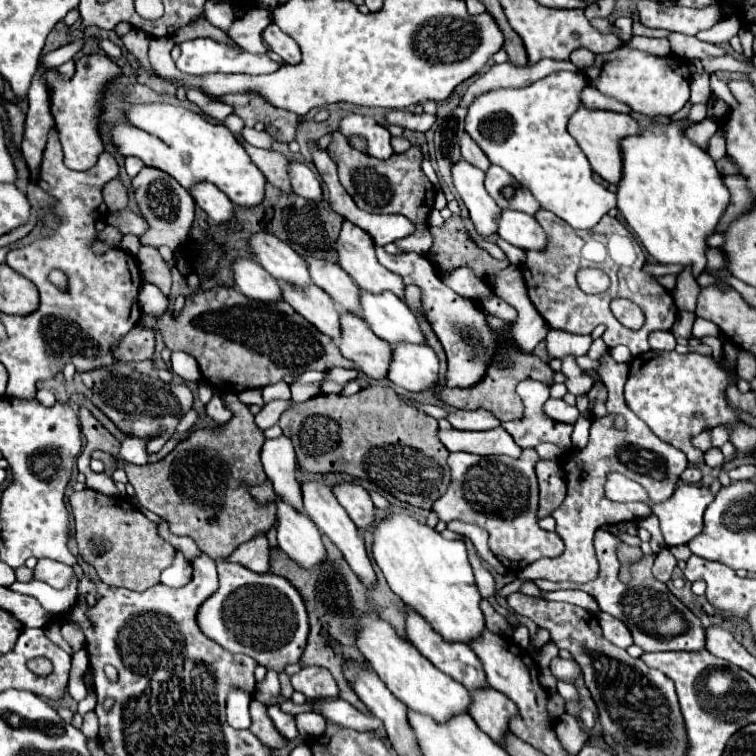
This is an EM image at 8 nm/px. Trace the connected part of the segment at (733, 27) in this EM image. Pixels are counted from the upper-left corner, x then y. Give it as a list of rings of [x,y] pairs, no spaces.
[[[730,15],[718,22],[712,28],[699,32],[696,37],[704,42],[713,44],[724,43],[736,36],[741,28],[741,23],[736,15]]]

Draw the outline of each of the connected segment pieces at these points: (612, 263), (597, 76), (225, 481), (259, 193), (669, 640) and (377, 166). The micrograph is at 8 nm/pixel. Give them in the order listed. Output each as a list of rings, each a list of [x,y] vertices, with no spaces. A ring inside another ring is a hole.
[[[538,210],[534,216],[548,236],[548,248],[544,252],[528,250],[526,264],[522,264],[522,274],[528,286],[528,294],[536,310],[548,322],[550,328],[562,328],[574,334],[592,334],[592,330],[600,324],[606,326],[602,340],[608,348],[624,344],[630,348],[632,356],[640,356],[650,350],[648,334],[654,330],[670,330],[676,322],[678,308],[674,306],[672,296],[652,280],[652,276],[642,272],[642,264],[646,262],[644,252],[636,238],[626,230],[626,226],[612,216],[604,216],[594,228],[578,230],[570,224],[562,222],[556,214],[548,210]],[[580,268],[600,268],[610,276],[610,288],[602,294],[586,294],[580,290],[576,282],[576,274]],[[614,298],[628,298],[636,302],[646,322],[640,330],[630,330],[622,326],[614,316],[608,316],[608,304]]]
[[[628,16],[618,18],[614,26],[618,28],[618,36],[624,44],[610,54],[598,54],[594,66],[584,70],[590,84],[602,94],[624,102],[626,106],[632,108],[632,112],[638,112],[648,118],[672,116],[674,112],[678,112],[688,102],[688,96],[690,96],[689,60],[682,61],[678,56],[660,58],[626,46],[626,42],[632,38],[632,18]]]
[[[224,394],[224,404],[232,412],[232,418],[218,428],[200,428],[182,440],[164,460],[146,466],[130,466],[130,462],[120,462],[128,474],[128,482],[136,490],[136,500],[142,508],[166,518],[170,532],[176,536],[190,536],[202,552],[210,558],[230,556],[242,542],[248,542],[258,532],[268,532],[276,522],[276,504],[258,506],[250,494],[252,484],[266,480],[260,450],[264,444],[264,432],[256,426],[254,416],[248,406],[238,400],[236,394]]]
[[[134,104],[128,110],[128,122],[132,126],[116,124],[112,128],[112,142],[118,146],[122,156],[142,158],[146,166],[164,170],[186,190],[198,182],[210,182],[238,206],[262,204],[266,176],[258,170],[258,166],[254,166],[246,150],[236,142],[224,124],[212,124],[201,114],[170,104]]]
[[[598,530],[594,536],[594,548],[600,562],[600,574],[590,584],[572,584],[572,582],[550,582],[550,580],[534,580],[540,590],[584,590],[588,592],[600,606],[602,612],[608,612],[630,628],[634,636],[634,644],[638,644],[644,652],[660,652],[660,650],[702,650],[706,648],[706,630],[700,622],[700,618],[686,608],[672,592],[668,592],[668,586],[652,576],[652,562],[654,558],[642,558],[632,566],[632,582],[622,584],[618,580],[618,568],[620,562],[616,558],[616,548],[620,544],[619,536]]]
[[[334,132],[328,152],[334,158],[334,162],[338,164],[338,174],[340,174],[342,186],[354,198],[358,208],[372,212],[372,214],[402,214],[418,226],[418,231],[414,234],[394,242],[402,252],[424,254],[430,250],[432,240],[430,240],[430,232],[426,226],[426,218],[432,210],[436,188],[422,172],[424,156],[422,156],[420,146],[412,146],[404,154],[392,154],[388,160],[378,160],[378,158],[372,158],[364,152],[350,148],[346,138],[342,138],[342,134]]]

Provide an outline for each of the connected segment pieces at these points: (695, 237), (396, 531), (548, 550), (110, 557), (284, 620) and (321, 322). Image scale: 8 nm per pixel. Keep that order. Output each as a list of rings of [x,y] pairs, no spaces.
[[[682,122],[650,124],[648,128],[640,130],[640,134],[624,138],[620,146],[624,156],[624,172],[616,192],[618,210],[622,212],[642,246],[658,264],[692,266],[693,277],[697,279],[706,268],[706,240],[714,234],[730,200],[730,194],[726,190],[726,184],[722,182],[714,160],[684,136]]]
[[[392,514],[374,528],[372,556],[384,572],[390,590],[418,612],[446,642],[470,644],[482,636],[486,630],[486,620],[480,610],[482,596],[476,588],[464,542],[444,540],[434,528],[406,514]]]
[[[534,448],[524,450],[520,458],[510,456],[476,456],[466,452],[452,452],[448,466],[452,470],[452,482],[444,496],[432,504],[432,512],[442,522],[468,522],[488,532],[488,546],[494,556],[510,572],[520,572],[524,566],[540,558],[556,558],[564,550],[564,542],[558,534],[546,532],[538,526],[538,480],[534,466],[538,454]]]
[[[86,488],[70,496],[70,506],[76,522],[79,555],[96,568],[104,584],[142,592],[148,586],[158,584],[160,572],[174,562],[174,548],[158,536],[156,524],[128,500],[120,496],[104,496]]]
[[[220,562],[218,578],[220,588],[198,608],[202,634],[228,652],[254,658],[268,670],[282,672],[286,664],[300,662],[310,634],[310,622],[298,590],[278,574],[258,574],[236,562]]]
[[[280,282],[280,286],[284,292],[284,300],[300,316],[304,316],[310,324],[314,324],[322,334],[338,342],[340,332],[342,332],[338,318],[342,316],[342,312],[324,290],[318,290],[318,286],[296,290],[294,286],[284,284],[284,282]]]

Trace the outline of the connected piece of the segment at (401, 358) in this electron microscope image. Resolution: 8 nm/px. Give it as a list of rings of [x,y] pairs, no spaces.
[[[402,342],[392,348],[394,354],[388,380],[408,392],[424,392],[436,386],[440,362],[430,346]]]

